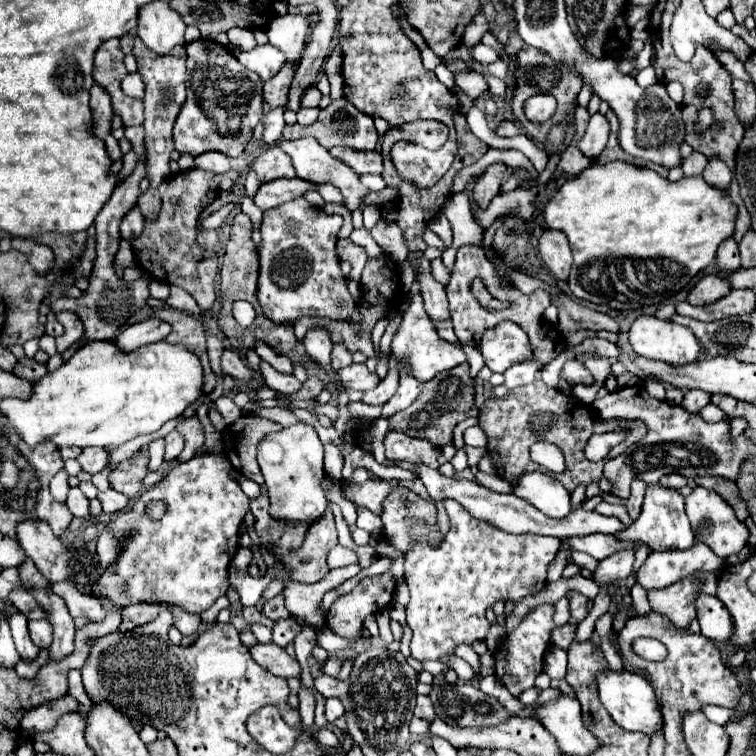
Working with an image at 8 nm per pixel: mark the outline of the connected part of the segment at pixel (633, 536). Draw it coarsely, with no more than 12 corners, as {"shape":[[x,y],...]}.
{"shape":[[648,486],[640,518],[616,532],[650,550],[696,542],[678,490]]}

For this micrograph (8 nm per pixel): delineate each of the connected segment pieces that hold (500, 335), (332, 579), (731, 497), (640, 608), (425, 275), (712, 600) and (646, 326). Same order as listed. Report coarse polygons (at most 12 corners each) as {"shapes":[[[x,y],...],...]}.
{"shapes":[[[514,322],[484,332],[480,352],[492,372],[532,356]],[[330,570],[314,584],[284,580],[286,608],[314,628],[326,626],[322,596],[360,572]],[[696,476],[696,486],[718,492],[734,508],[738,520],[748,518],[732,480]],[[640,584],[632,586],[632,614],[650,612],[646,590]],[[410,252],[432,324],[450,320],[444,286],[430,278],[430,262]],[[698,594],[702,636],[726,644],[732,620],[716,596]],[[642,314],[628,336],[636,354],[670,364],[694,362],[690,328]]]}

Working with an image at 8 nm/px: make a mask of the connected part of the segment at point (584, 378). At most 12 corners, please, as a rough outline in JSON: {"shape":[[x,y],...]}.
{"shape":[[568,360],[562,376],[576,384],[592,384],[592,376],[578,360]]}

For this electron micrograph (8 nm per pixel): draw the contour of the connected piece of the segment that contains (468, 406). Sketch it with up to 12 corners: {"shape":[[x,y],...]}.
{"shape":[[468,364],[424,384],[390,430],[436,448],[478,410]]}

